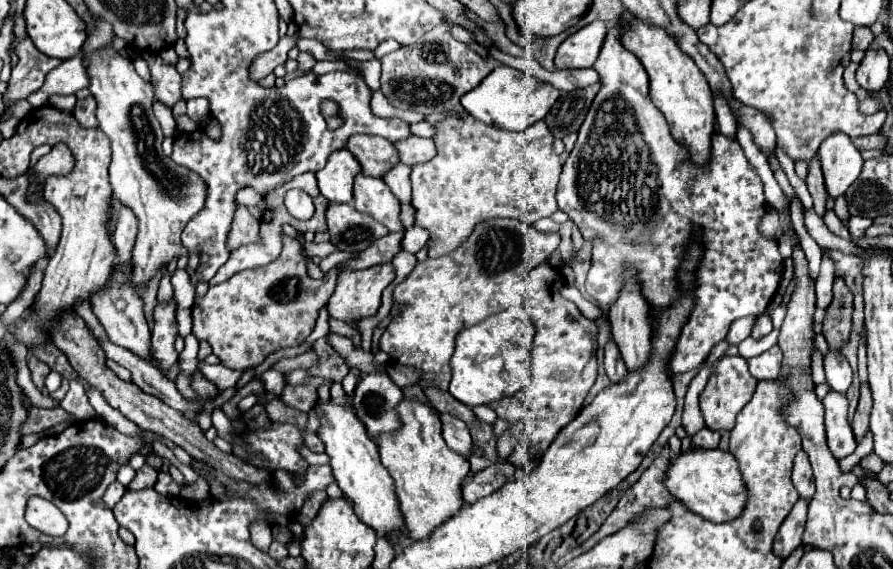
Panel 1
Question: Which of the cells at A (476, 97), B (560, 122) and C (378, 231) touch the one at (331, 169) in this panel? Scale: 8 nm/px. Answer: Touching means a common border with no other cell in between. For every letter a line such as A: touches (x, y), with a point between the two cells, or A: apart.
A: apart
B: apart
C: touches (339, 202)

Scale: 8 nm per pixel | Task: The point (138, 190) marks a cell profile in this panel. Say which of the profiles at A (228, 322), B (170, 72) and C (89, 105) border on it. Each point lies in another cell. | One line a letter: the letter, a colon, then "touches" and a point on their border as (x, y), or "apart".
A: apart
B: touches (153, 89)
C: touches (96, 109)

